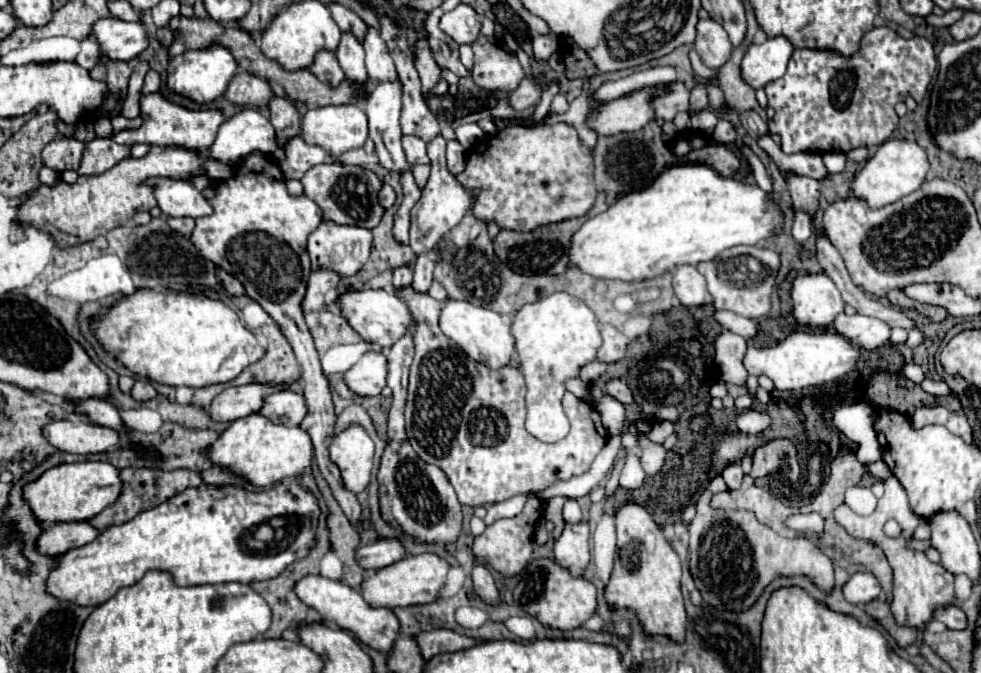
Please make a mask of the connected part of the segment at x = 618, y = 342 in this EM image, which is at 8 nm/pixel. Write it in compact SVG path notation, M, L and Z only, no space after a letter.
M602 325L600 331L602 331L602 347L598 349L598 361L606 363L606 365L622 361L626 347L630 343L628 337L612 325Z

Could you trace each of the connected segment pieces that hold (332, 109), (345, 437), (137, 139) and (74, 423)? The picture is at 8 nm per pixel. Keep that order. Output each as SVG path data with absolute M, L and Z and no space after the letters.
M346 103L346 105L328 105L318 109L308 109L308 113L302 119L302 139L308 145L318 145L332 157L338 157L350 149L358 149L368 139L368 121L366 113L360 105Z
M352 425L332 439L330 461L338 465L346 489L358 495L370 483L370 471L374 465L374 443L362 427Z
M140 93L140 111L142 111L142 127L140 129L130 129L130 131L120 131L112 137L112 141L120 145L134 145L134 143L148 143L148 145L170 145L170 147L184 147L184 149L194 149L198 153L206 153L210 145L214 143L216 131L220 123L224 121L224 115L220 111L188 111L180 105L174 105L166 101L158 93Z
M78 417L52 421L42 429L42 435L56 449L76 455L104 453L108 447L120 443L120 435L114 429L98 427Z

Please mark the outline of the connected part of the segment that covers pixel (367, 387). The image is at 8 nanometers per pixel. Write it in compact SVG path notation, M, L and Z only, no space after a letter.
M382 349L364 353L360 361L344 373L344 383L356 395L380 395L380 391L386 387L386 353Z

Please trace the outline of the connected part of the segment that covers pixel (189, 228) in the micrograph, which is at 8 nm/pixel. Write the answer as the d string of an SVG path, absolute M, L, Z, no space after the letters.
M168 217L166 219L166 223L174 229L174 231L178 231L178 233L182 233L182 235L190 235L192 231L194 231L194 219L174 219L174 217Z

